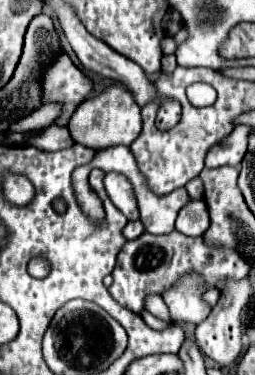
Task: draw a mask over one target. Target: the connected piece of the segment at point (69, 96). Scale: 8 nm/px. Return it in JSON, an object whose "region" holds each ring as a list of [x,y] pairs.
{"region":[[[62,53],[54,65],[46,69],[42,79],[44,89],[44,103],[48,101],[64,101],[64,111],[56,119],[58,125],[66,125],[74,109],[86,99],[92,89],[92,81],[70,61],[66,53]]]}

